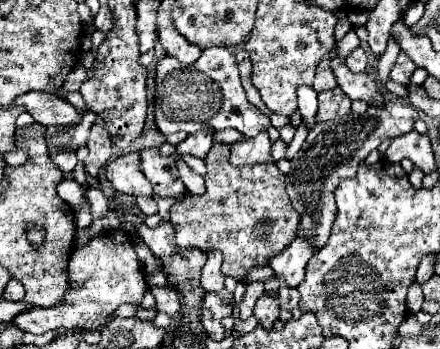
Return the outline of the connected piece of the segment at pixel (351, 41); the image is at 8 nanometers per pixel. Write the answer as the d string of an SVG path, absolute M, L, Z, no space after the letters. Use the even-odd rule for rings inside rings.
M349 31L347 35L345 35L345 39L337 45L337 51L339 51L339 57L341 59L345 59L353 49L357 49L359 47L359 37L355 35L355 31Z

